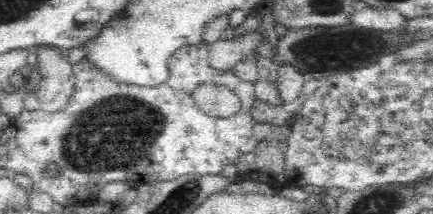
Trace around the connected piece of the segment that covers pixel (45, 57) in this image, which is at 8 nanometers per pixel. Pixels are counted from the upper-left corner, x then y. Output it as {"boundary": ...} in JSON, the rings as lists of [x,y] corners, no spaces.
{"boundary":[[[41,47],[37,64],[42,80],[36,94],[40,108],[49,113],[57,113],[66,108],[74,90],[73,64],[61,58],[59,49]]]}

